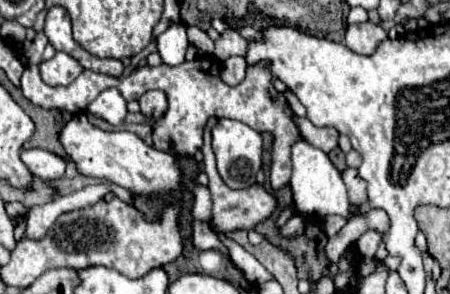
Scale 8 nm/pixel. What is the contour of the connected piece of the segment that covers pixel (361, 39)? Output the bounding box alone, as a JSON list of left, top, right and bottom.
[344,21,388,55]

